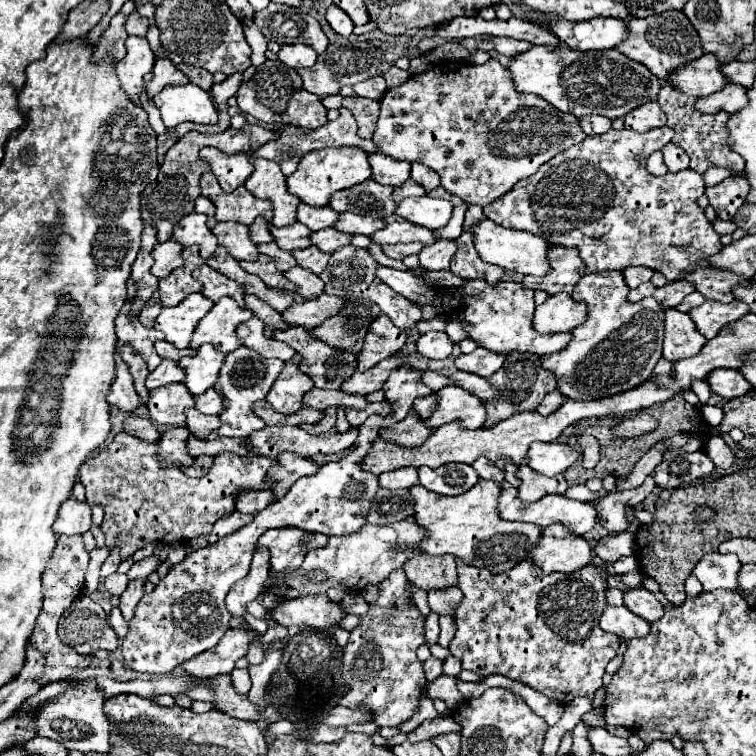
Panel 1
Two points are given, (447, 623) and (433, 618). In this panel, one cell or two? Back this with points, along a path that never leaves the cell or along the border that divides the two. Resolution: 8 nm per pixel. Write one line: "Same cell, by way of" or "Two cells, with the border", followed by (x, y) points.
Two cells, with the border (438, 643), (440, 635), (440, 616)

